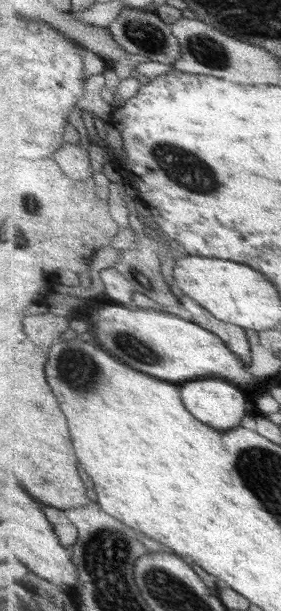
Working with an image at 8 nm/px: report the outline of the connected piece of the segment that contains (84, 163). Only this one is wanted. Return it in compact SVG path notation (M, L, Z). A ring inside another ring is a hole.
M65 144L52 158L71 179L81 182L92 179L95 169L92 167L90 153L84 147Z

